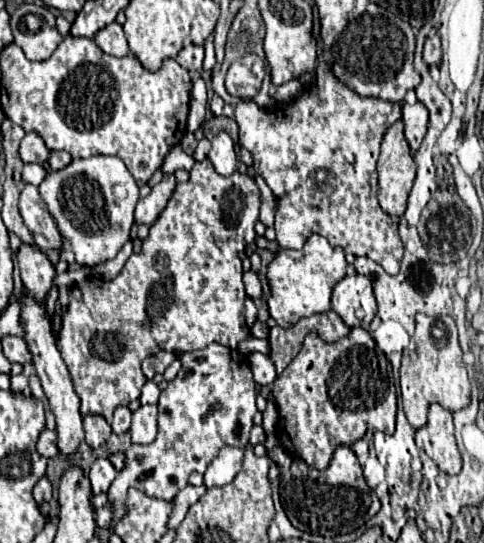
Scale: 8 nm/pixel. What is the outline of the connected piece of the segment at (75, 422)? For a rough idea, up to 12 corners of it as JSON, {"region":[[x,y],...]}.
{"region":[[19,298],[23,340],[57,420],[59,454],[83,442],[83,416],[47,306]]}

